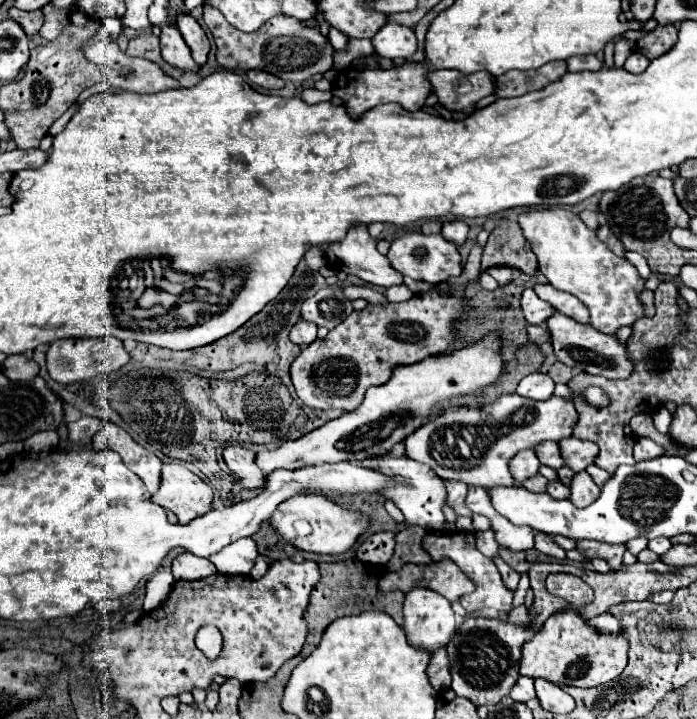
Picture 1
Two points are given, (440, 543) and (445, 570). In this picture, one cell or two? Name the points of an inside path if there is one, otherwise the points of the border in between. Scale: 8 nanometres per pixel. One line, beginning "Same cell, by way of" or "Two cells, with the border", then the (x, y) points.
Two cells, with the border (432, 561), (436, 562), (444, 557), (449, 557), (460, 566), (460, 569), (466, 575), (470, 576), (471, 580)

